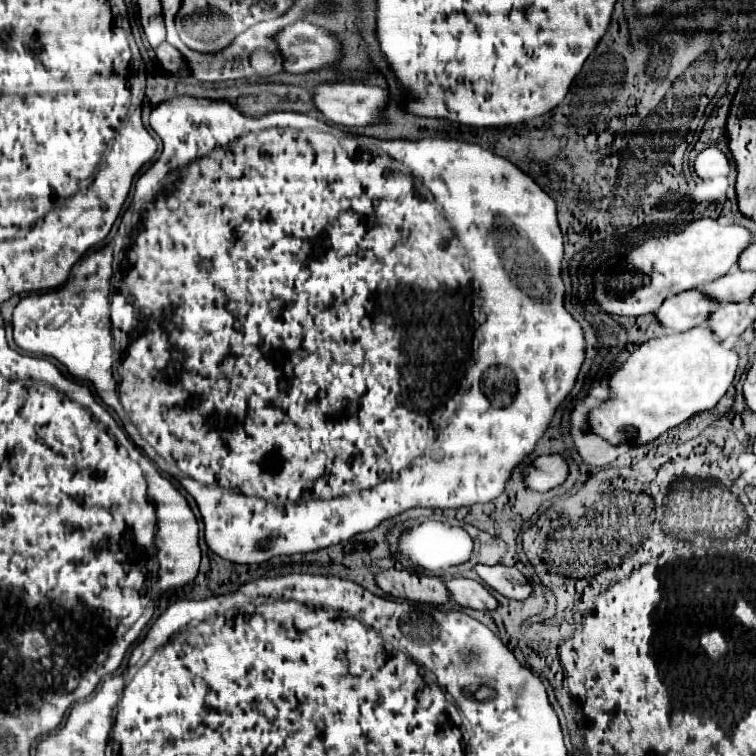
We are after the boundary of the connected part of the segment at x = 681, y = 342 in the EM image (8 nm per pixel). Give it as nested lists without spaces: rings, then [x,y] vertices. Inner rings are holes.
[[[708,326],[648,340],[610,378],[608,386],[614,396],[590,414],[590,426],[594,426],[594,434],[602,434],[612,444],[622,444],[636,436],[628,442],[642,446],[692,416],[712,410],[732,386],[736,368],[738,352],[722,348]],[[630,428],[636,434],[630,434]]]

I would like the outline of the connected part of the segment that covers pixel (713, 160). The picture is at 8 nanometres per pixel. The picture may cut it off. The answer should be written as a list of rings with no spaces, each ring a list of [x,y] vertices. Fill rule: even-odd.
[[[708,146],[698,154],[694,162],[694,172],[698,178],[704,178],[704,180],[714,176],[726,176],[730,172],[730,160],[716,146]]]

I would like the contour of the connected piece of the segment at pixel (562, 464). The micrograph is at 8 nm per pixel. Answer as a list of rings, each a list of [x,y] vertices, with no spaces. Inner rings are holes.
[[[560,454],[540,456],[526,468],[526,484],[536,492],[548,492],[562,486],[568,478],[568,462]]]

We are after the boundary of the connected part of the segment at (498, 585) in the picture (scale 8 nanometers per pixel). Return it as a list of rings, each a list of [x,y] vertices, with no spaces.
[[[478,564],[476,572],[492,590],[500,592],[506,598],[526,600],[532,594],[532,586],[522,576],[522,572],[514,566],[502,566],[502,564],[484,566],[484,564]]]

